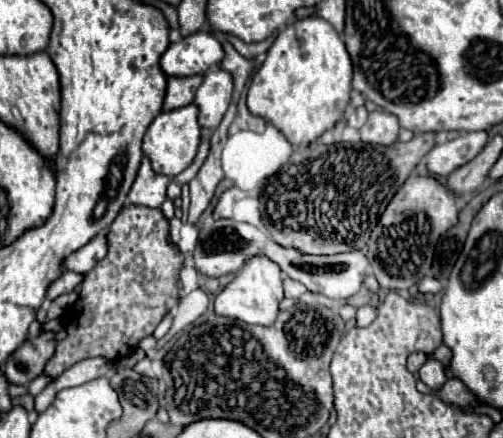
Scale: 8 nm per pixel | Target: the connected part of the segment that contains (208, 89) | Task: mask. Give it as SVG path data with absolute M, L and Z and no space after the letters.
M217 69L203 75L203 83L195 93L195 105L199 107L199 125L217 127L231 103L233 79L227 71Z

